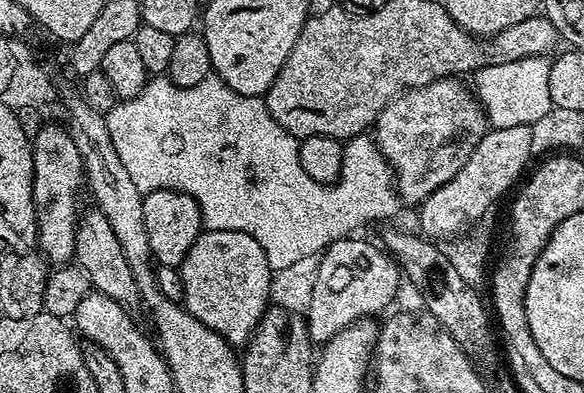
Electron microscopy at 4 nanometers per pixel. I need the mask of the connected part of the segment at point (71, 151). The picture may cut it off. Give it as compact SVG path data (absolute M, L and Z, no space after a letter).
M47 125L34 134L32 140L34 153L34 205L38 225L37 245L40 252L52 264L63 265L74 258L76 229L79 207L79 193L85 185L82 157L63 126Z

